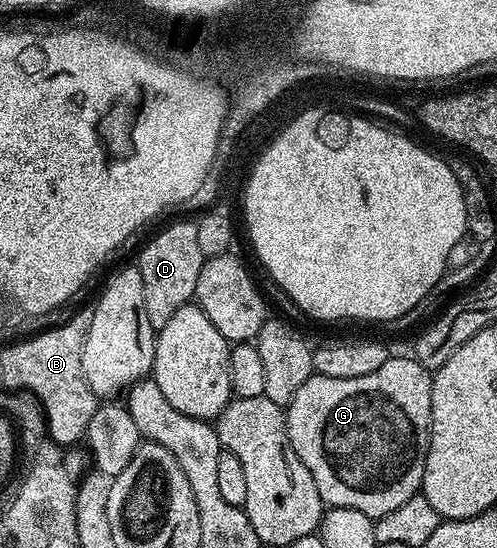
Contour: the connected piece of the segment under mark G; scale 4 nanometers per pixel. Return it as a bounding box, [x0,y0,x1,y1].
[285,356,433,519]

